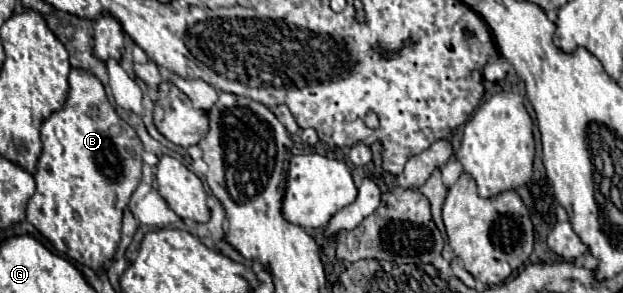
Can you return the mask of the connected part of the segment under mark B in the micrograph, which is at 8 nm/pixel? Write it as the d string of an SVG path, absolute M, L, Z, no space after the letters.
M83 68L69 72L69 96L61 110L53 112L41 124L43 152L37 162L37 190L27 202L27 220L67 258L89 268L101 268L111 260L121 240L121 218L133 190L141 180L143 144L137 132L109 104L103 84Z

